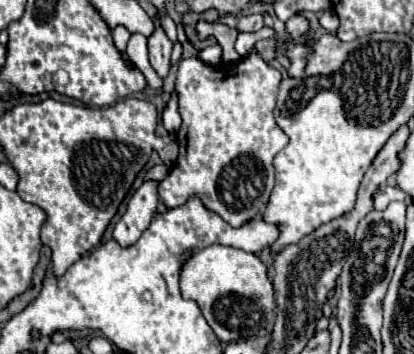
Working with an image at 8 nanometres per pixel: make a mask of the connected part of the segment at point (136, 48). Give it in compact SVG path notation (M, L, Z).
M139 33L131 35L125 53L127 53L127 57L131 59L131 63L135 63L135 67L145 75L149 87L153 87L153 89L159 91L161 85L163 85L163 79L159 79L159 75L155 75L155 69L153 69L151 63L149 63L147 37L145 37L145 35L139 35Z

